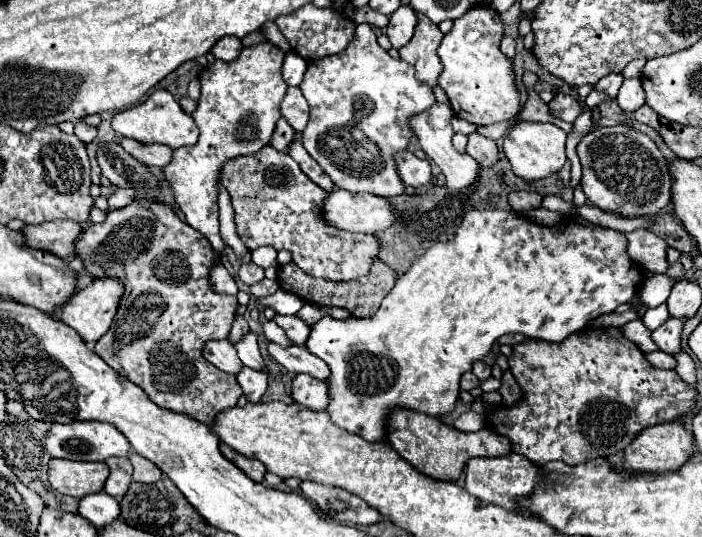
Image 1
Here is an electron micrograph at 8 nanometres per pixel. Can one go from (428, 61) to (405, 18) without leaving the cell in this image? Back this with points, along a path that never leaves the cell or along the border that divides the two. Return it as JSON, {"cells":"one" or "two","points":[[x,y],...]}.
{"cells":"two","points":[[399,50],[404,45],[407,45],[410,42],[410,39],[412,39],[413,37],[414,31],[416,30],[416,27],[419,23],[417,13]]}

